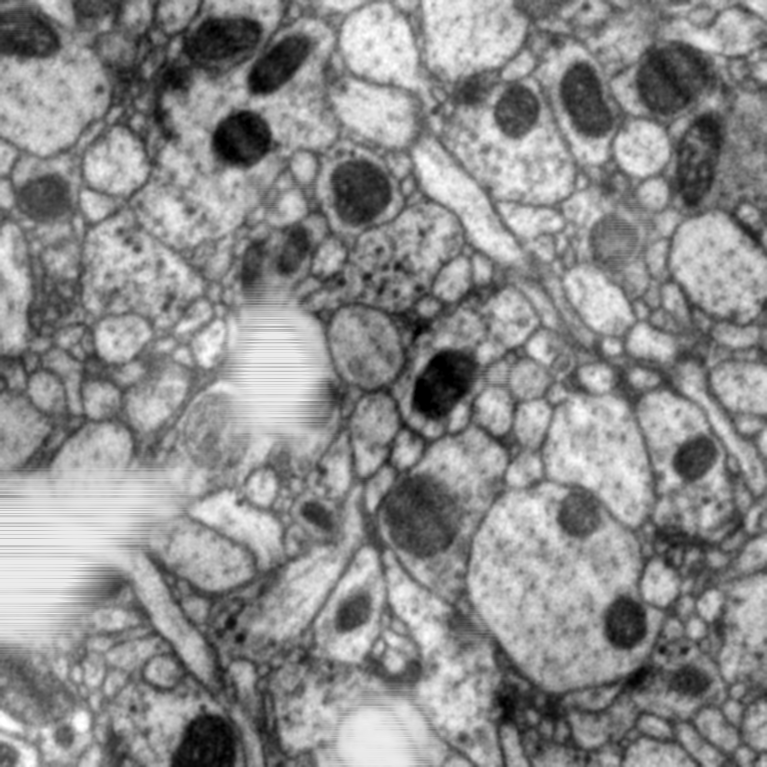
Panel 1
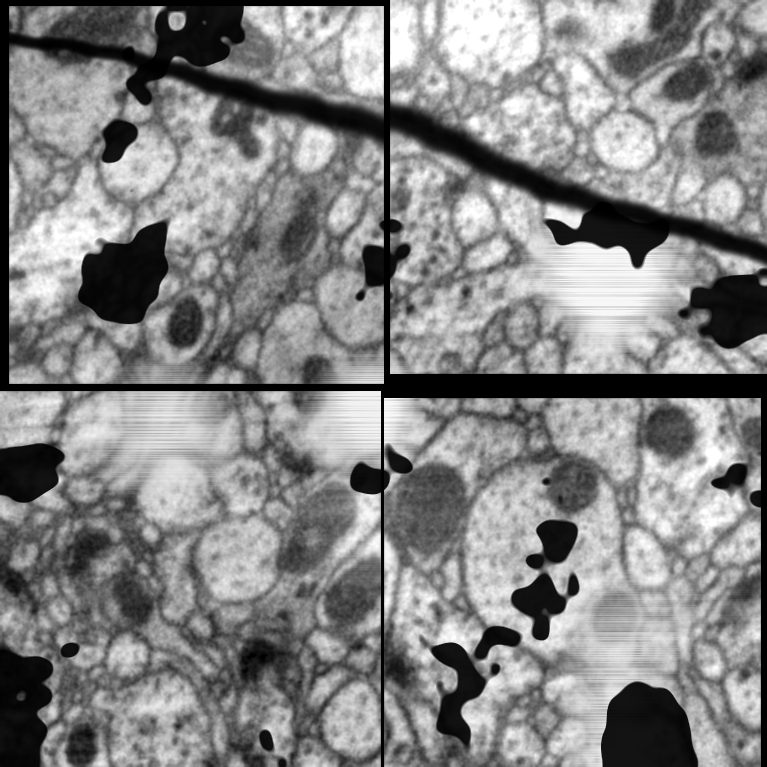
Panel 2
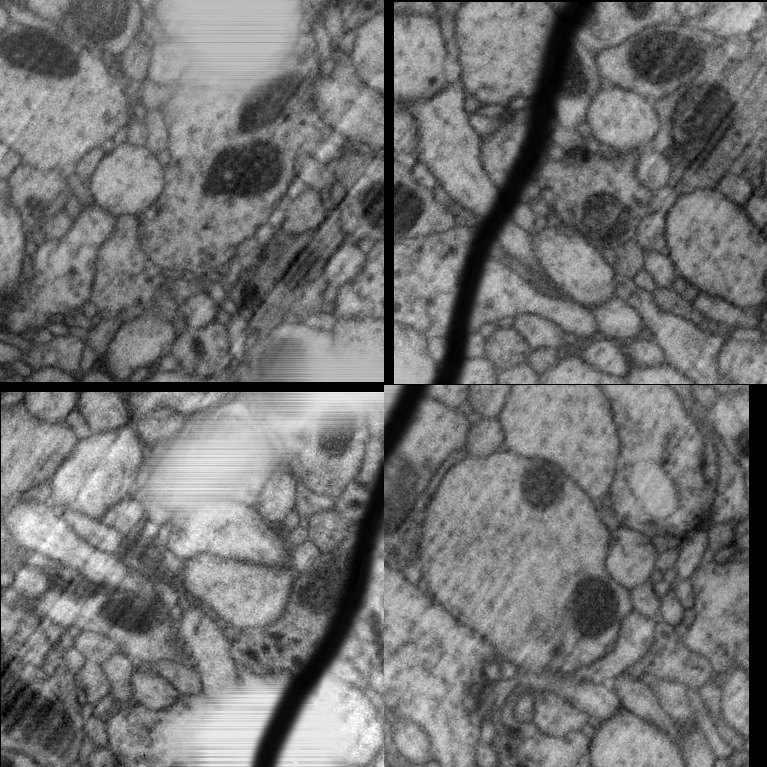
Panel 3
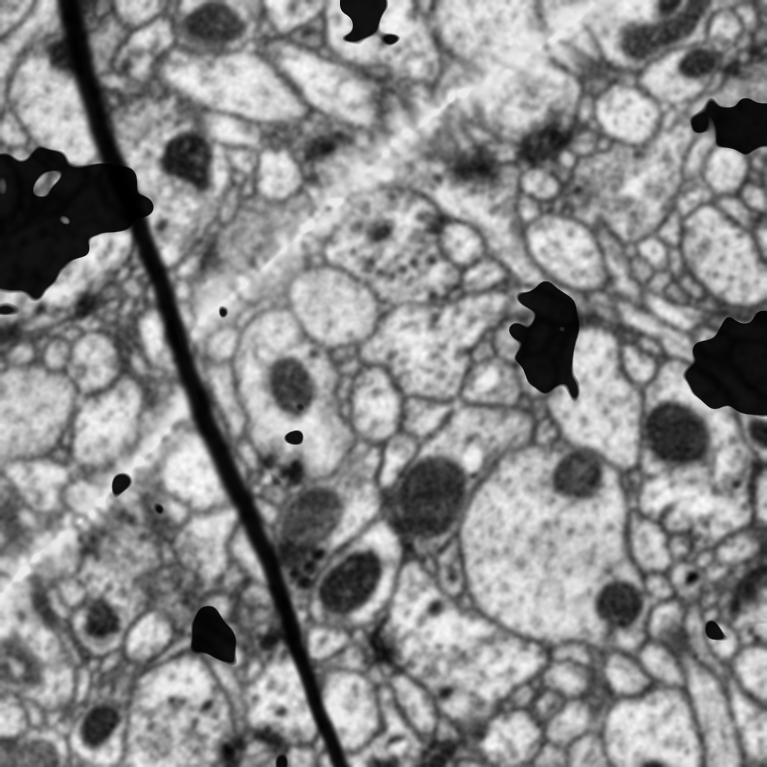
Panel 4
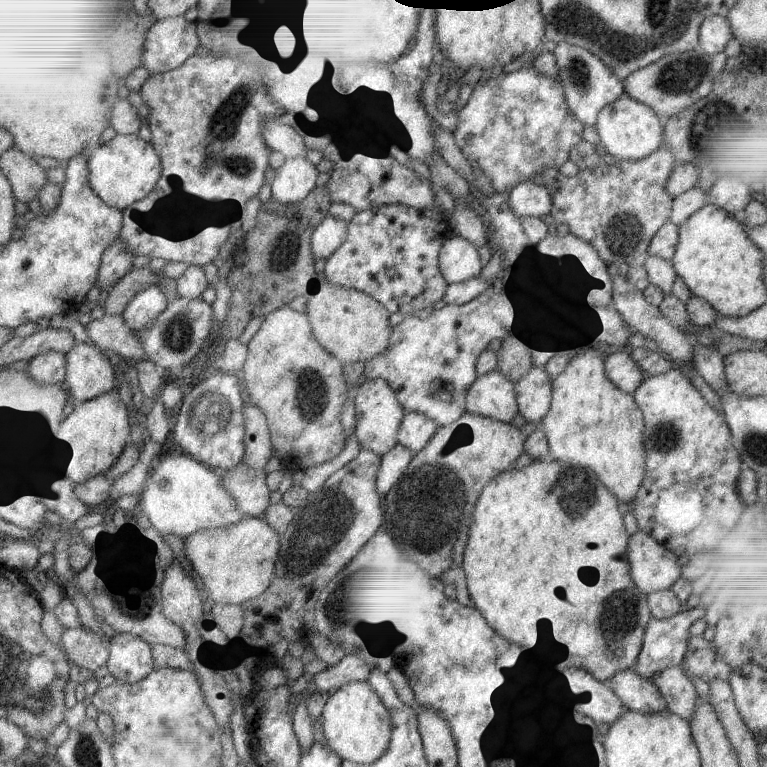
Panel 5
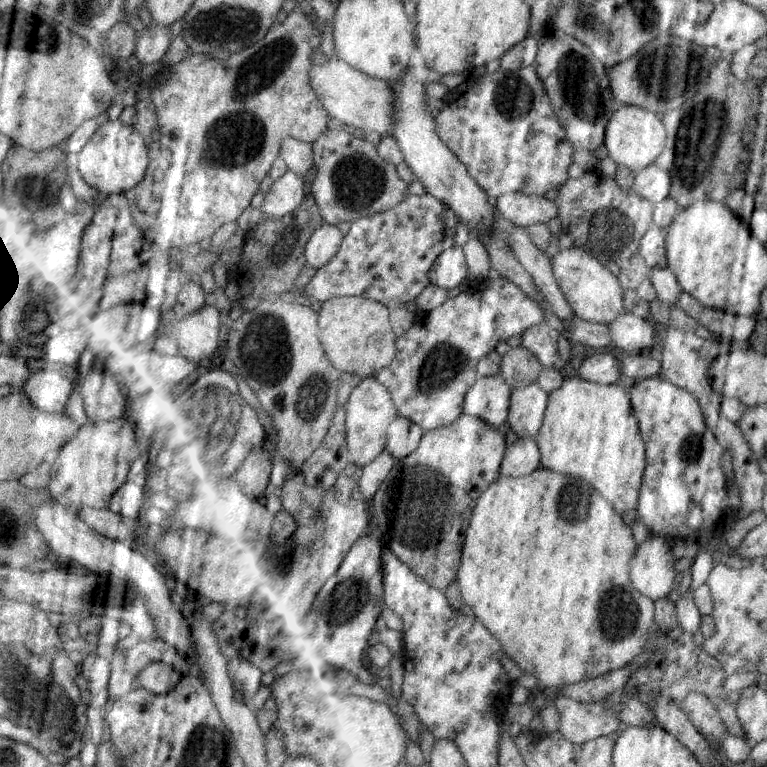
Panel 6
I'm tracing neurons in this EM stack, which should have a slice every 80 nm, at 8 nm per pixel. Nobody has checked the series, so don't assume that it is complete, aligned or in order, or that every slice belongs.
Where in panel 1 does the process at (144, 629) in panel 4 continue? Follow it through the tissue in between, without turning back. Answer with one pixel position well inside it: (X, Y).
(165, 671)

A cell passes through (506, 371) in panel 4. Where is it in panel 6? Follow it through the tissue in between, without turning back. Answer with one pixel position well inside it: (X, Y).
(487, 400)

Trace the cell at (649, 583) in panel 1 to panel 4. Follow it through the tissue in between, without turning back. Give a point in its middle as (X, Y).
(649, 545)

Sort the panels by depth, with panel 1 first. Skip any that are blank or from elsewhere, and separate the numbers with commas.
1, 6, 3, 5, 2, 4

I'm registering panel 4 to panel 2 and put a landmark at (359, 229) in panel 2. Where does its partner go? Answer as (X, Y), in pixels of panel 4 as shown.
(341, 238)

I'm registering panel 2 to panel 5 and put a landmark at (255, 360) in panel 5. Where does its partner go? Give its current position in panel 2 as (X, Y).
(267, 353)

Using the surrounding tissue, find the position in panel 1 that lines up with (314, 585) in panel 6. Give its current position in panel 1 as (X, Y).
(320, 592)

